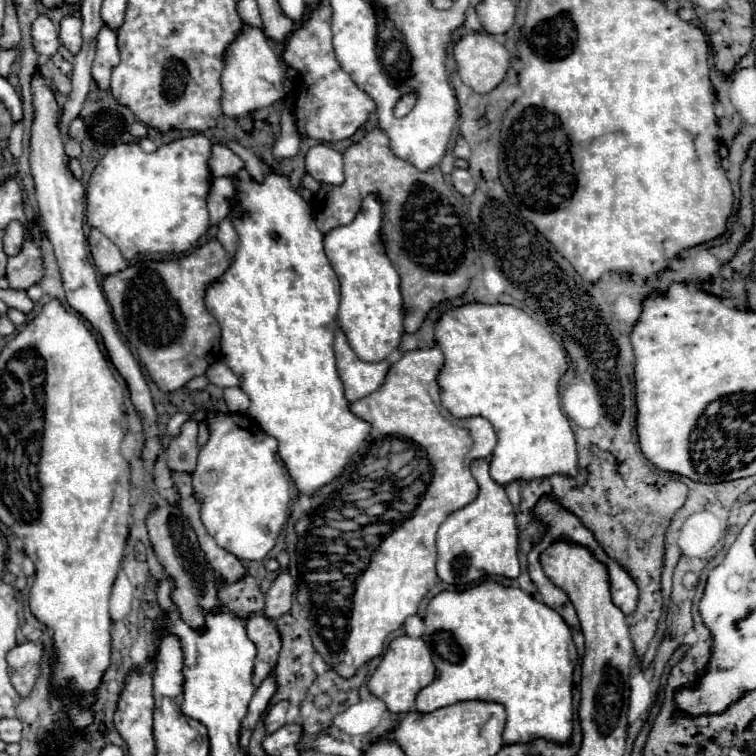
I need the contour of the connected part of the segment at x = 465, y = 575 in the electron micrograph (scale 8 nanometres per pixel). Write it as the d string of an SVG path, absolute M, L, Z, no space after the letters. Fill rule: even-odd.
M474 460L472 476L476 478L480 492L474 502L456 510L446 518L446 522L438 530L436 546L438 546L438 576L454 586L470 586L470 582L478 582L484 576L506 576L516 578L520 574L518 564L518 528L516 528L516 510L508 500L508 494L502 486L492 482L488 462Z

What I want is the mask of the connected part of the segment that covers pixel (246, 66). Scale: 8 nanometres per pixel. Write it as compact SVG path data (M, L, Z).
M244 24L240 34L234 38L234 42L228 44L228 50L224 52L224 72L220 78L222 84L222 110L226 116L240 118L248 112L254 112L256 108L270 106L272 102L284 98L284 68L278 56L274 54L274 48L264 38L264 32L260 28L254 28L250 24Z

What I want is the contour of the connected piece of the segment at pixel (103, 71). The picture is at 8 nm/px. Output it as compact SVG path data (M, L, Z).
M104 24L98 34L98 46L96 46L96 58L92 64L92 78L98 82L100 88L110 86L110 74L112 68L118 66L120 56L116 48L116 32Z

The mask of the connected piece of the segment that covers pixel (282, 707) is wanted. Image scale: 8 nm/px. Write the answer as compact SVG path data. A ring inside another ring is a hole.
M276 702L270 710L268 710L268 714L266 714L266 718L264 718L264 728L266 728L266 734L272 734L272 732L276 732L278 728L282 728L284 724L286 724L286 708L288 708L288 702Z

